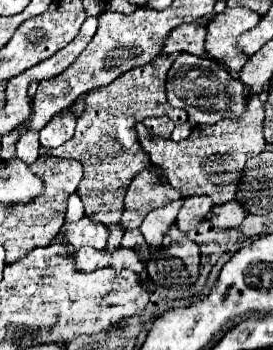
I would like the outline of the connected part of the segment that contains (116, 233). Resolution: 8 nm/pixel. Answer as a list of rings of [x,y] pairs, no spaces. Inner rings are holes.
[[[163,54],[153,62],[129,70],[121,78],[115,78],[111,86],[91,90],[85,94],[85,110],[83,116],[77,118],[75,136],[55,150],[43,150],[43,148],[39,150],[41,154],[73,158],[83,164],[85,174],[79,184],[79,196],[83,198],[85,214],[91,216],[91,220],[111,228],[107,250],[115,250],[121,246],[123,230],[119,226],[121,226],[125,190],[139,172],[151,166],[151,160],[147,158],[147,154],[138,142],[136,124],[145,120],[147,116],[169,116],[177,124],[187,120],[187,112],[181,108],[173,108],[165,96],[165,78],[173,60],[175,60],[173,56]]]

